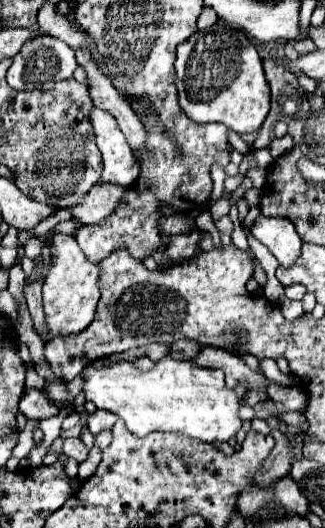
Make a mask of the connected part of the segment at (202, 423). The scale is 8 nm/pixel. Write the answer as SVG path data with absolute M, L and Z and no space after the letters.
M164 355L154 369L140 371L130 363L128 359L120 359L118 363L110 363L104 369L86 367L86 381L84 381L84 393L86 399L92 401L98 409L112 411L120 419L124 419L130 433L136 437L146 437L152 431L162 433L180 433L190 435L194 439L214 443L214 441L228 441L240 431L242 419L240 419L240 403L246 397L248 385L236 385L236 389L228 389L224 383L224 373L218 369L200 369L188 359L172 359L170 355Z

